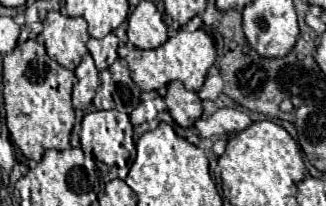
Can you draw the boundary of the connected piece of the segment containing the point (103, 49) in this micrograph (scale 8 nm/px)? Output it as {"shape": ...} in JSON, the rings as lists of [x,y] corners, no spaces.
{"shape":[[[110,32],[108,36],[104,36],[104,38],[90,38],[88,40],[88,44],[86,44],[86,48],[88,48],[88,52],[92,54],[92,58],[94,58],[94,62],[96,62],[96,68],[98,70],[104,70],[104,68],[108,68],[116,58],[118,58],[118,36],[114,34],[114,32]]]}

